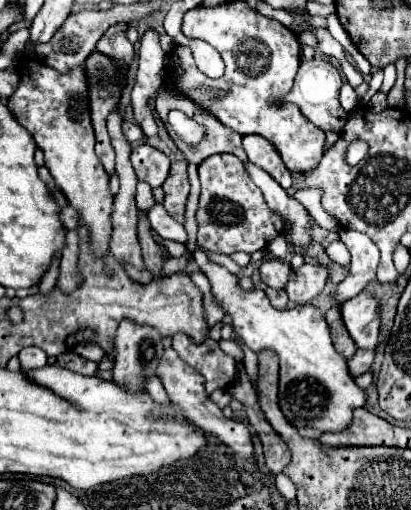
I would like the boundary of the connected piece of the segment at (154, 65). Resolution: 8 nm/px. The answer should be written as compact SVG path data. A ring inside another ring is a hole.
M150 29L140 37L140 55L138 55L138 75L132 89L132 107L134 119L140 123L146 137L158 133L158 123L154 111L150 109L150 99L156 97L156 91L162 87L166 77L164 69L164 51L158 43L160 35Z

